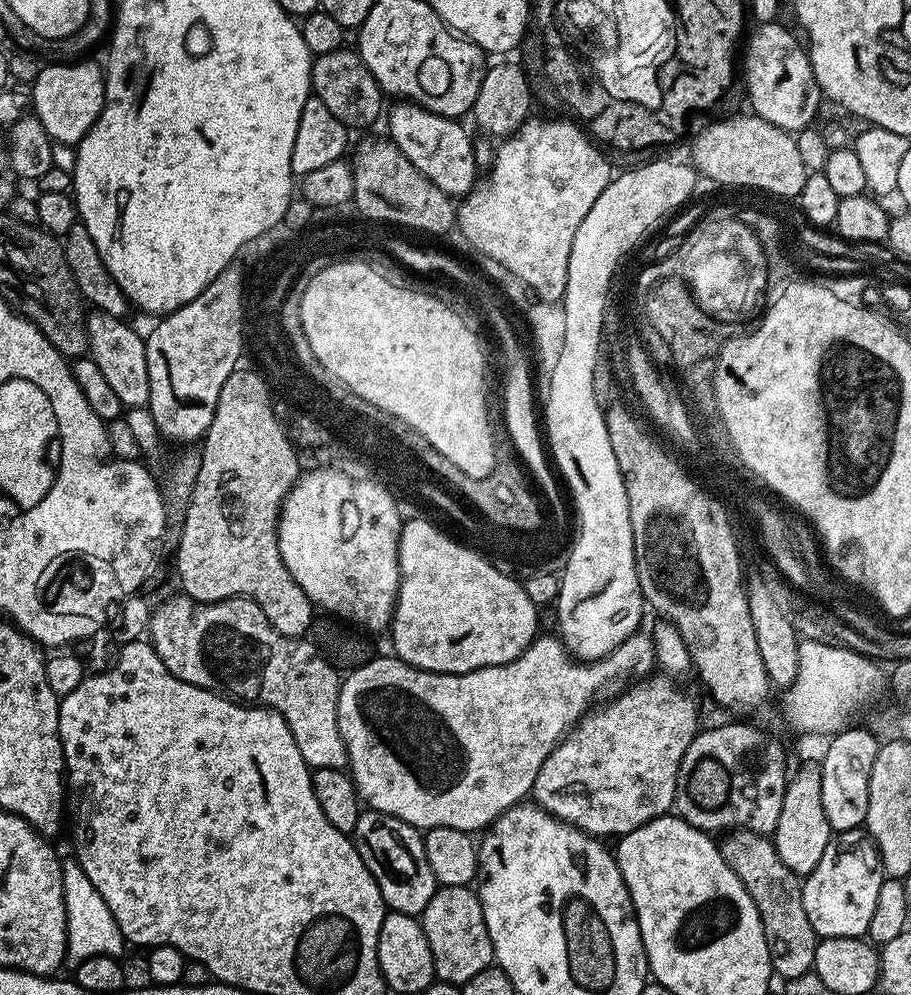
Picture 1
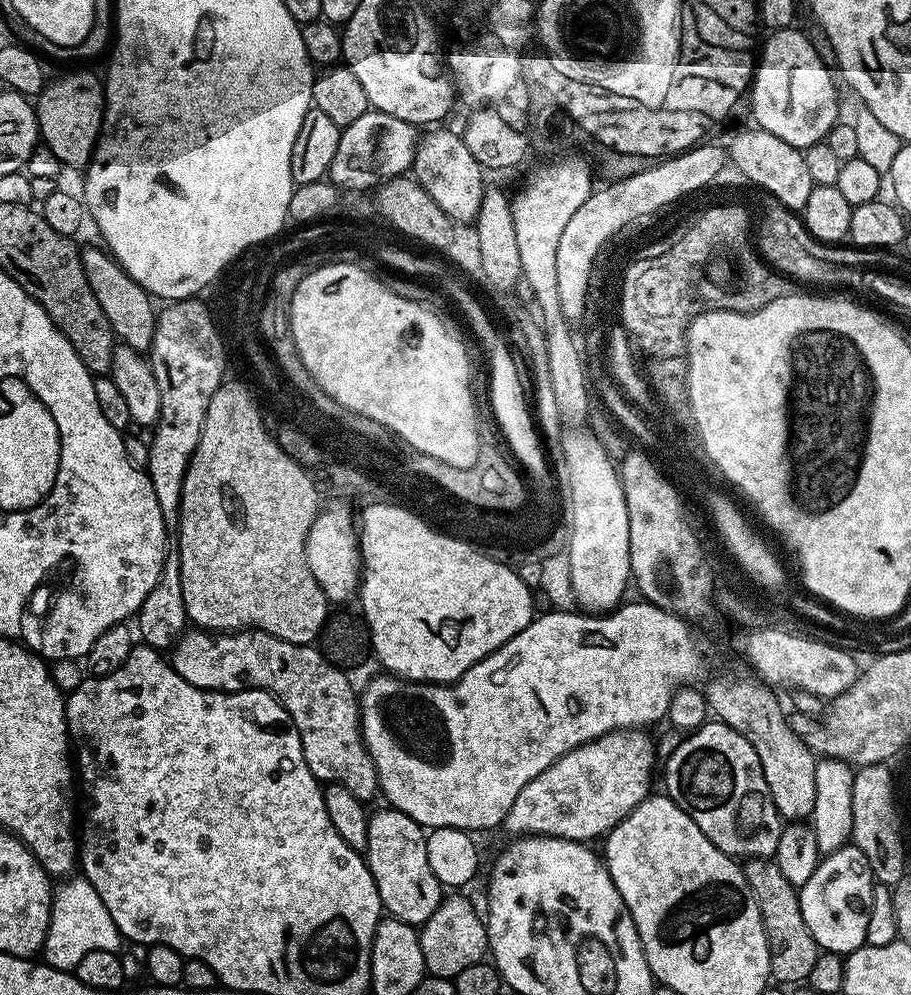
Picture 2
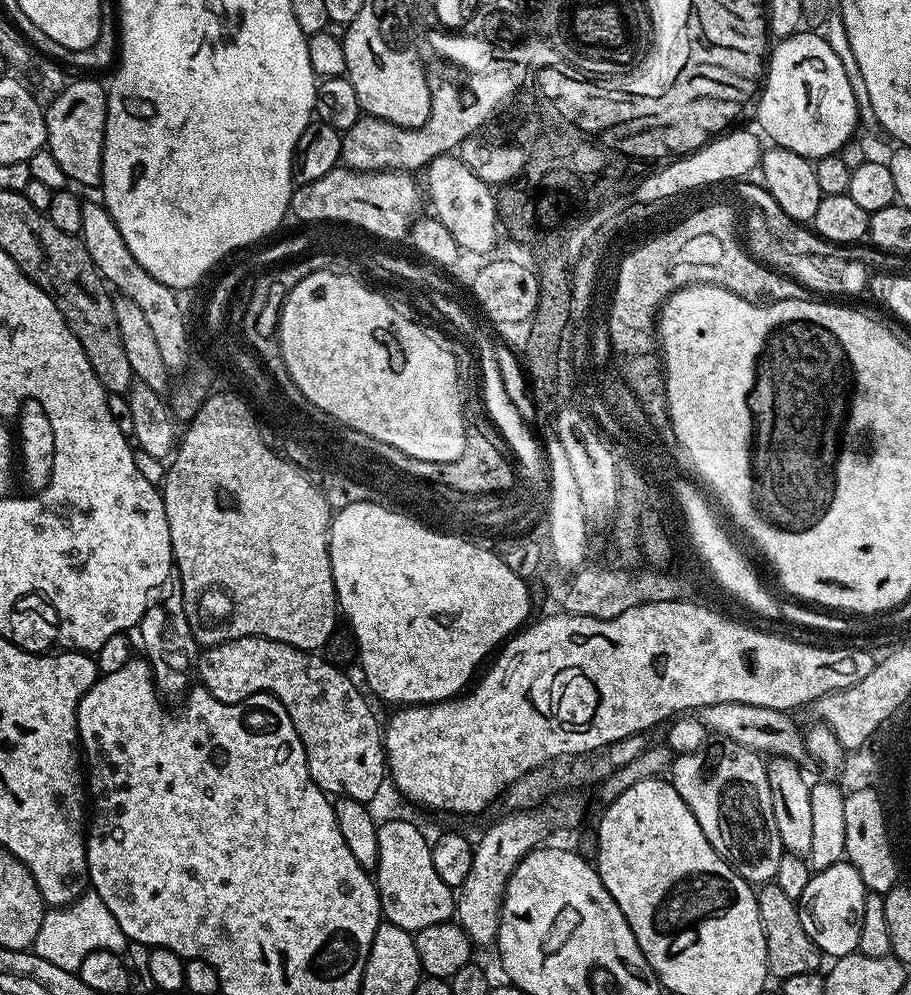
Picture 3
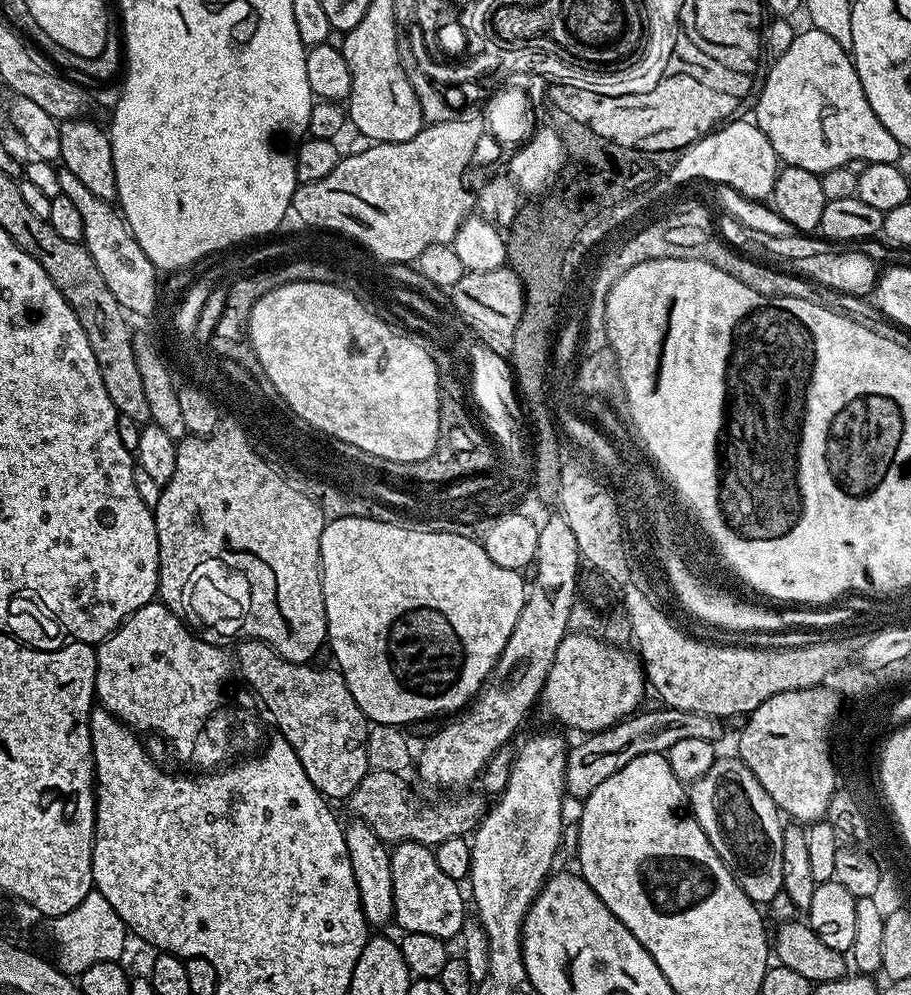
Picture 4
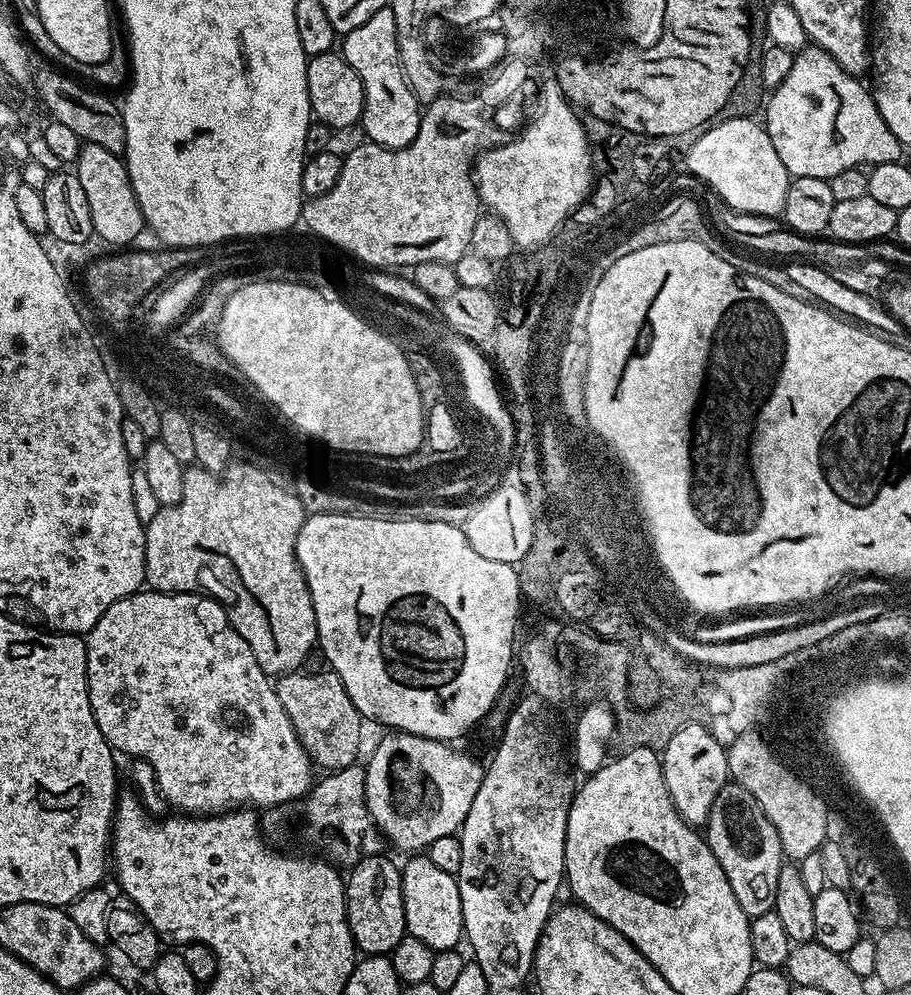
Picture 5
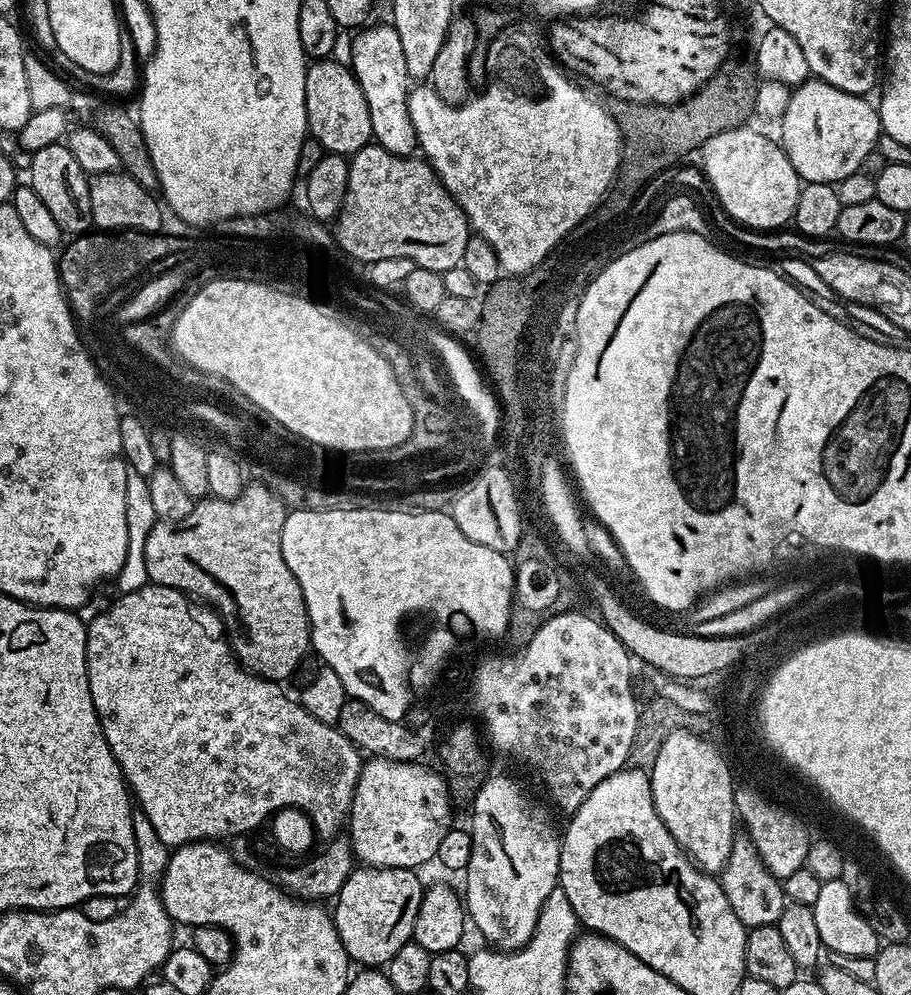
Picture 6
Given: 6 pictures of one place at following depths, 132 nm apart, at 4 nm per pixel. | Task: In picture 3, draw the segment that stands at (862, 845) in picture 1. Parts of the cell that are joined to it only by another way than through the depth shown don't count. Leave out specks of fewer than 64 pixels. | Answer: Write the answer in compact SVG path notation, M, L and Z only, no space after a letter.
M841 862L826 866L826 870L821 872L812 872L806 890L802 890L800 895L798 907L806 934L810 934L825 957L849 956L859 949L868 893L868 887L862 882L862 874L858 874L856 867L850 863Z

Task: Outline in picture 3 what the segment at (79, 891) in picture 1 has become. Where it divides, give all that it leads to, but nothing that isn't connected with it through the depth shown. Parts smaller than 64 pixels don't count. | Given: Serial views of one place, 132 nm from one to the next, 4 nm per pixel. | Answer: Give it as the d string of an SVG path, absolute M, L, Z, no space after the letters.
M88 890L70 904L45 911L38 938L32 943L31 951L62 970L79 973L82 958L86 958L86 954L94 954L94 950L123 953L124 944L126 937L122 926L118 926L114 914L106 910L106 902L102 902L96 892Z

